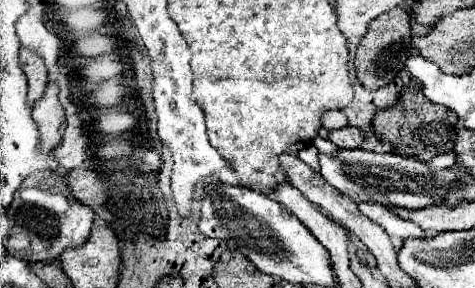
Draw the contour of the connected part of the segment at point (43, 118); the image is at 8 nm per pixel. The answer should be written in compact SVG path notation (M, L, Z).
M49 81L43 97L33 103L33 117L39 125L43 149L55 149L61 143L63 131L67 127L65 109L61 107L57 95L59 95L57 83Z

